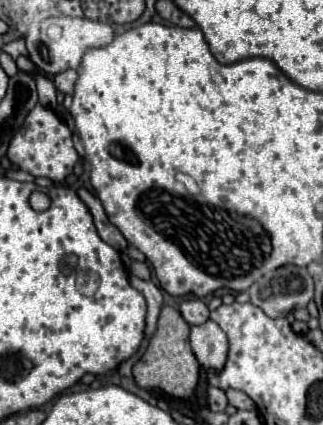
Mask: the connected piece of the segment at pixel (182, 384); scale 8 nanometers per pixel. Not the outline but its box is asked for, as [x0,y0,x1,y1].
[134,307,200,399]

